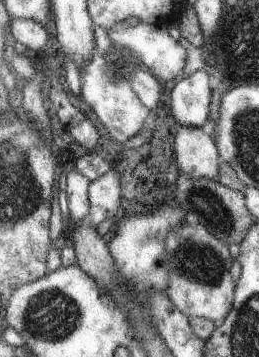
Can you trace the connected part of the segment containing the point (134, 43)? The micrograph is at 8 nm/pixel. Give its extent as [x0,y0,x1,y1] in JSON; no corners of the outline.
[107,21,187,82]

